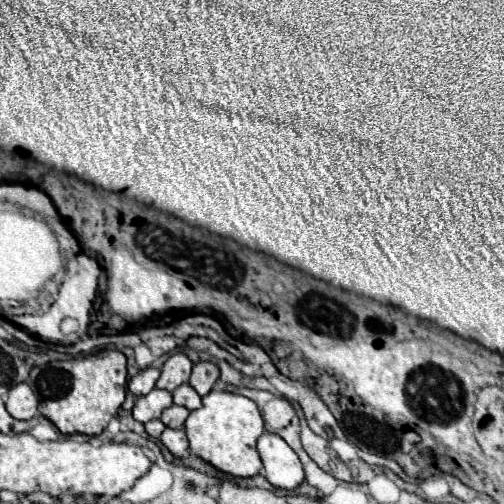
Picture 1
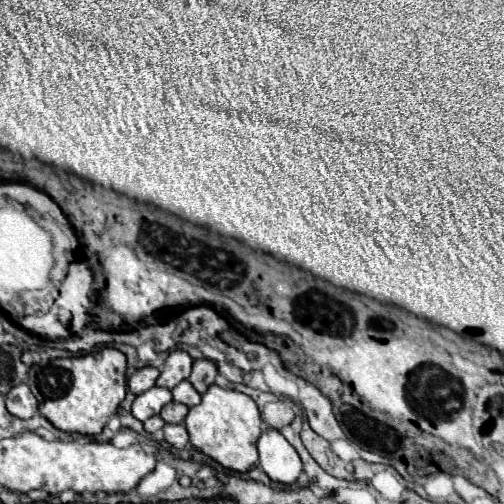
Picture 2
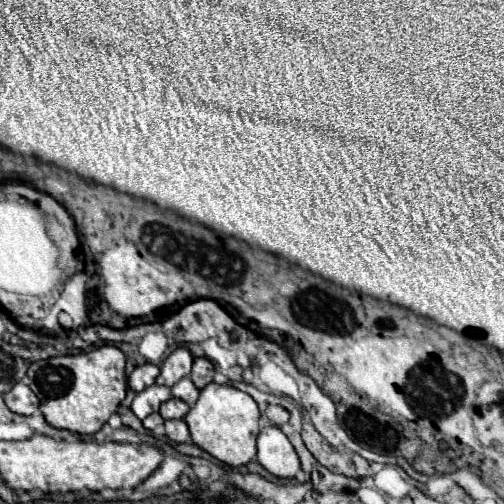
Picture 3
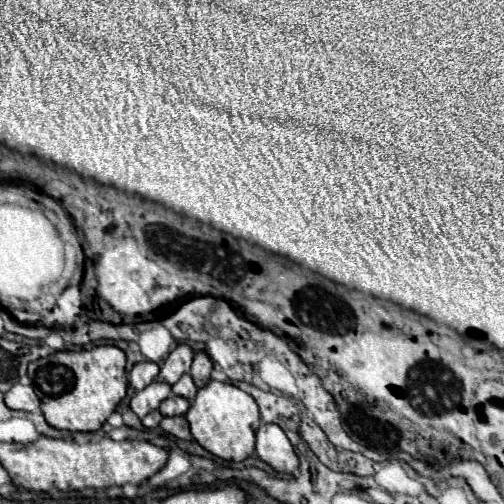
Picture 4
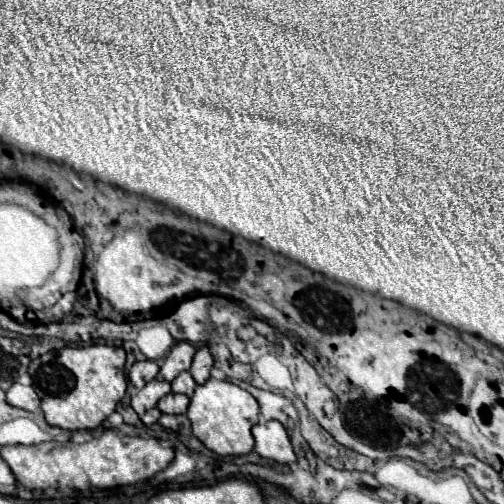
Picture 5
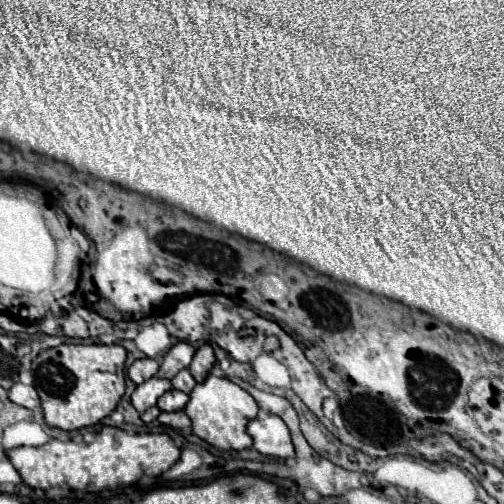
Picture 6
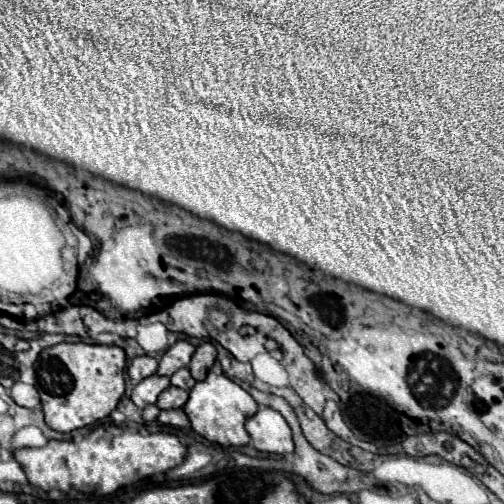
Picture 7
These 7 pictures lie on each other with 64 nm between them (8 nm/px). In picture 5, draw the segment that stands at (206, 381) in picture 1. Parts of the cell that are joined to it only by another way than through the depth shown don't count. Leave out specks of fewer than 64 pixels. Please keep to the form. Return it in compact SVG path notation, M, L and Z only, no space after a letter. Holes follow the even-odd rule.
M202 346L196 356L194 356L194 362L192 362L192 368L190 368L190 374L192 378L196 380L196 384L204 384L208 378L210 378L210 368L214 364L214 358L208 350L208 346Z

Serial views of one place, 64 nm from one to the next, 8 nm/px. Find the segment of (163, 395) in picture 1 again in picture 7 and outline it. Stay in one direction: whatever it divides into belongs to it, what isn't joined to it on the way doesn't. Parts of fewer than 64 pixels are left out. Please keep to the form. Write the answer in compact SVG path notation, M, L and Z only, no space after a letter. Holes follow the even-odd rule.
M152 374L148 378L144 378L132 392L132 402L138 408L146 408L148 404L156 404L156 398L170 386L170 378L166 376L158 376Z

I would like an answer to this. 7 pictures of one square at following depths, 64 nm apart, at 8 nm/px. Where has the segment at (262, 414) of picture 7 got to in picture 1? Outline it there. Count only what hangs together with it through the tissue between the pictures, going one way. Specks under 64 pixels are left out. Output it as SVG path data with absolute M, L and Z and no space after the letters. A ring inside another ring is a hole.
M264 432L258 440L258 452L264 464L262 474L280 490L296 490L304 482L304 468L296 452L276 434Z

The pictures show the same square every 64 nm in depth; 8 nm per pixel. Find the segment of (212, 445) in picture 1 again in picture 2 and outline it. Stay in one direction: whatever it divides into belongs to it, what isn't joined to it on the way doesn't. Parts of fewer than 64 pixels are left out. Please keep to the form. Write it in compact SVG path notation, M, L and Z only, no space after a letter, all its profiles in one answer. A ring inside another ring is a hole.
M212 384L208 392L202 394L202 402L188 412L184 424L190 434L190 444L220 466L236 472L250 472L256 468L256 440L262 434L262 418L256 402L250 396Z

